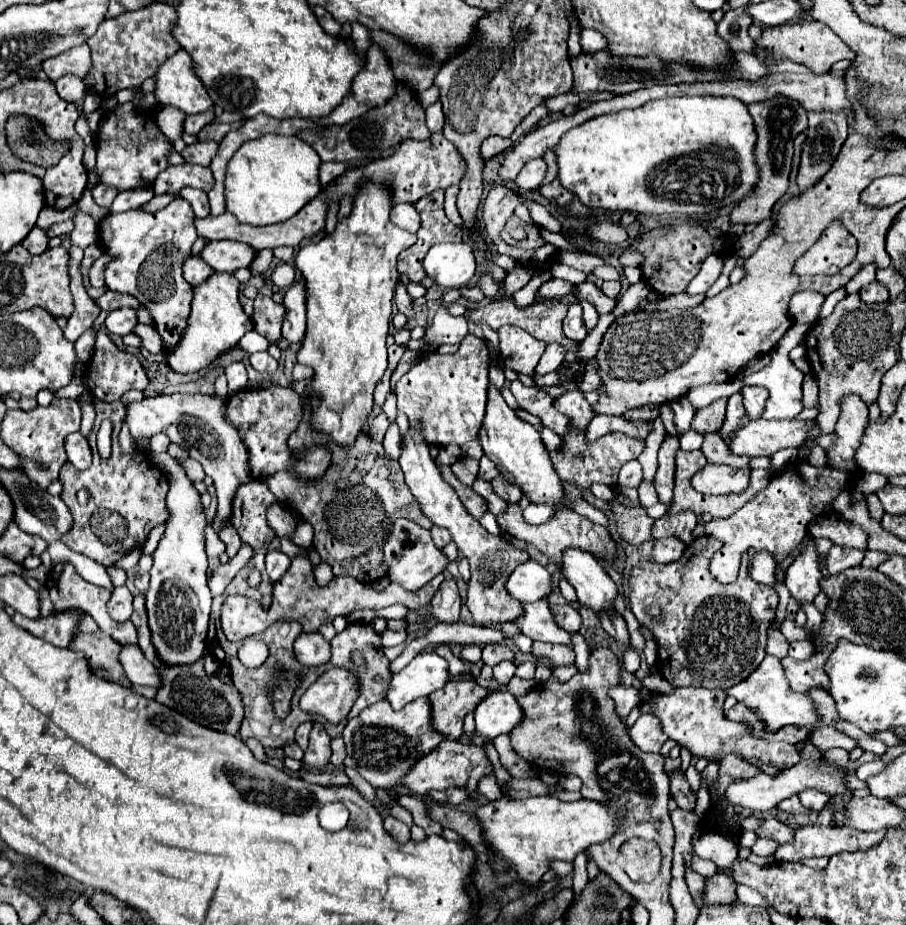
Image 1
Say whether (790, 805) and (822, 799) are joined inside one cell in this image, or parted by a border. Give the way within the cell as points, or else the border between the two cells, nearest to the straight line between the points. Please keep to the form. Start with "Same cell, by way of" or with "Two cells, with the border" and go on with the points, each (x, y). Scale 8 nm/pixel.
Two cells, with the border (798, 796), (799, 800), (801, 801), (801, 804), (805, 808), (811, 809), (812, 811)

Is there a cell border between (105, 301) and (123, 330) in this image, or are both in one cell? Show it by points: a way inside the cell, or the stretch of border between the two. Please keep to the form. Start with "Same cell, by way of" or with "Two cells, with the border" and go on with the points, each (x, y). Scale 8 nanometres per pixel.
Two cells, with the border (105, 314), (108, 314), (113, 310), (118, 310), (119, 308), (127, 307), (137, 309)

